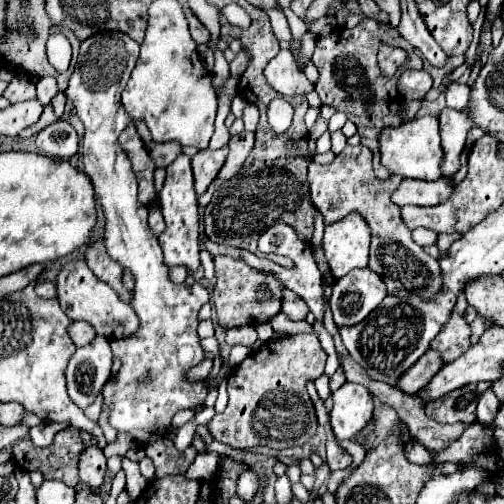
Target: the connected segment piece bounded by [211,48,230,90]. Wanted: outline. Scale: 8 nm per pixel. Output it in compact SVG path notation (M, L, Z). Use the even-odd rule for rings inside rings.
M218 48L214 52L214 58L217 61L217 67L214 67L212 76L212 83L215 90L219 89L221 84L225 82L230 76L229 63L225 60L223 52Z

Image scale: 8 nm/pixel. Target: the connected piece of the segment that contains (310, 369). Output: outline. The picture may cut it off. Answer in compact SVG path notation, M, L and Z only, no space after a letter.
M293 334L283 340L269 340L259 350L249 354L229 376L227 392L229 404L223 414L215 414L215 418L207 424L211 434L231 444L233 448L253 448L253 446L269 446L273 450L285 450L293 446L305 446L317 434L317 414L313 402L305 390L309 380L315 380L323 374L327 354L321 348L321 342L315 334Z

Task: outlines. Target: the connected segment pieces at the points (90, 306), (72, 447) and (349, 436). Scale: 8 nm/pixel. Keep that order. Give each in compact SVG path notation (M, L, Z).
M85 260L69 262L57 276L57 300L61 302L63 312L75 322L83 320L89 322L97 334L113 340L113 338L129 338L129 334L137 332L139 318L133 312L131 304L125 304L119 300L119 296L111 290L111 286L105 286L85 264Z
M73 426L55 434L53 444L43 448L40 453L31 442L23 441L13 448L13 457L19 468L28 466L29 471L39 470L45 480L61 480L69 486L79 482L77 456L83 450L83 442L77 438L77 430Z
M345 382L333 392L333 402L329 416L337 440L355 440L373 418L375 402L371 392L361 384Z

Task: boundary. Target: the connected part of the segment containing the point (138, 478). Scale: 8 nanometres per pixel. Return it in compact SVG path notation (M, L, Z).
M126 456L122 457L122 469L126 475L125 490L129 493L132 501L136 501L147 489L147 480L141 474L139 464L129 460Z

